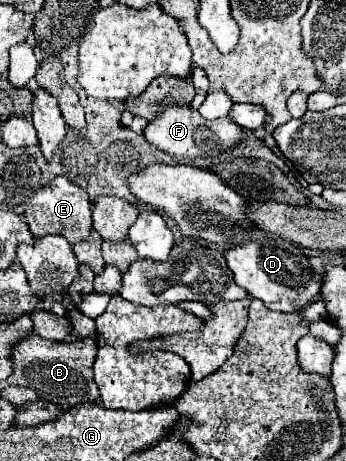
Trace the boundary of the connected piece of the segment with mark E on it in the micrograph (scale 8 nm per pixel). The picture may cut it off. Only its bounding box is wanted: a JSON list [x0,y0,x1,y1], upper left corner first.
[25,176,93,244]

